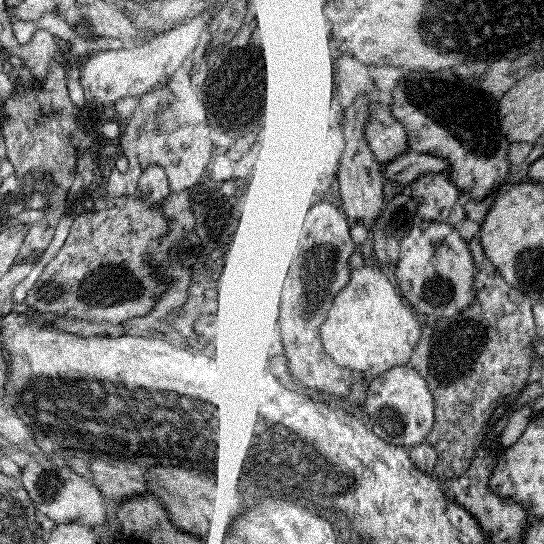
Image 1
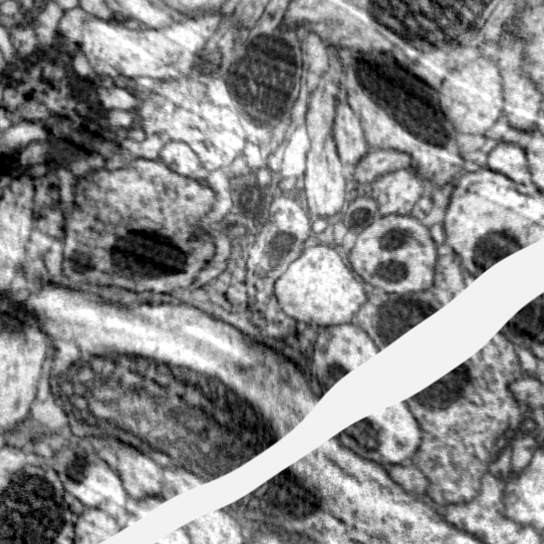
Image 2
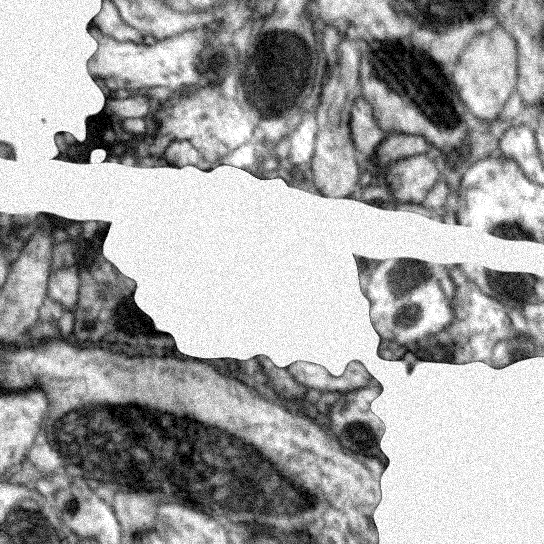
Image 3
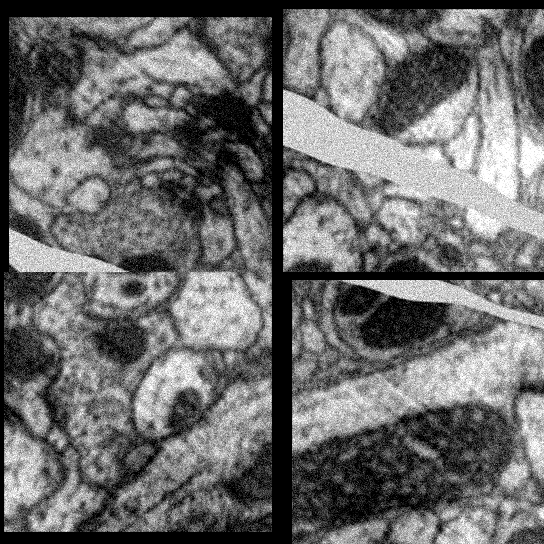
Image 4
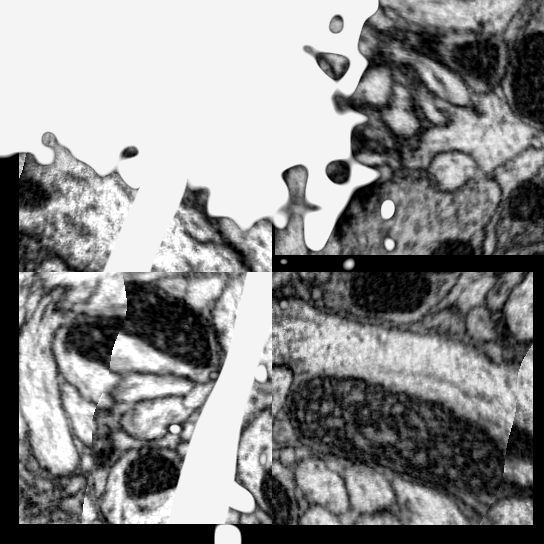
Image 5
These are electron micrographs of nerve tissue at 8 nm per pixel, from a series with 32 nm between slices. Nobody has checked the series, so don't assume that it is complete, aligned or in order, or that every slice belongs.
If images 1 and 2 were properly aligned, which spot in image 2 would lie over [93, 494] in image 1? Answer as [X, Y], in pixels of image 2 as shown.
[115, 482]

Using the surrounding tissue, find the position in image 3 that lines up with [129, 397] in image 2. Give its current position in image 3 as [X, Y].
[127, 442]

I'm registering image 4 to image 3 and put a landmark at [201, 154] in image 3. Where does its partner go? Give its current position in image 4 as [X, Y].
[69, 196]

